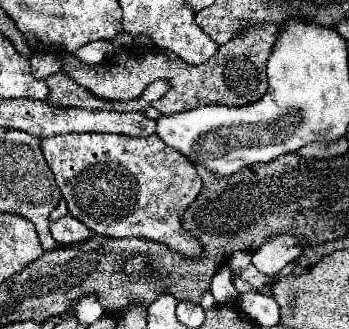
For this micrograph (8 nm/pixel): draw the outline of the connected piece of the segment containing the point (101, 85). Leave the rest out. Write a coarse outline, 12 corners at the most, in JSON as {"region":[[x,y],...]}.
{"region":[[248,25],[202,65],[160,47],[120,49],[98,65],[62,57],[62,71],[96,97],[170,91],[162,115],[266,93],[278,25]]}

